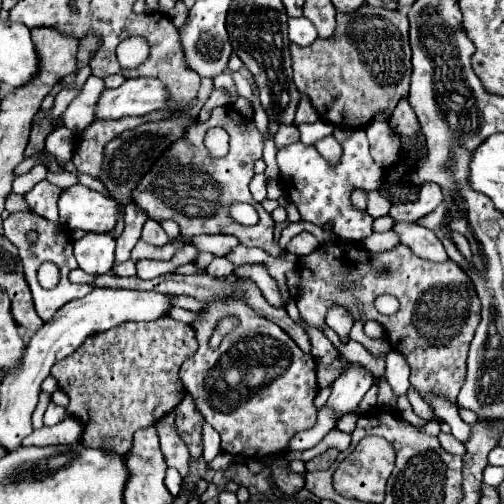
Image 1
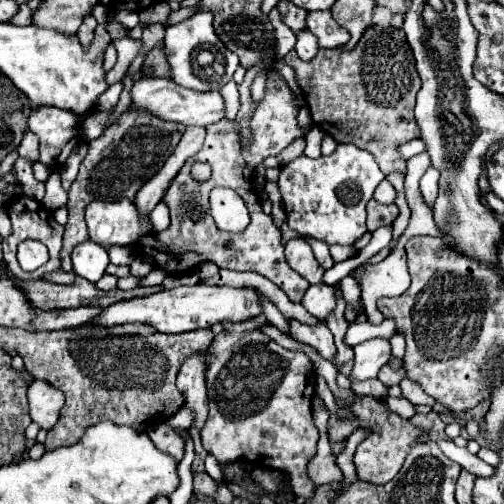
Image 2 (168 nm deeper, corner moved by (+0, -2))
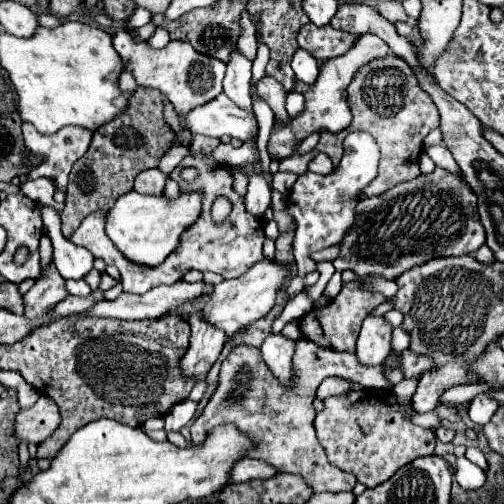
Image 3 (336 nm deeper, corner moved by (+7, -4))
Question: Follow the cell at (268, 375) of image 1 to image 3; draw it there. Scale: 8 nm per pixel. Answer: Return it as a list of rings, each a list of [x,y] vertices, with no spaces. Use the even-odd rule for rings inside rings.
[[[300,338],[296,342],[296,354],[292,360],[293,368],[298,372],[296,376],[296,388],[294,390],[282,390],[280,382],[268,372],[266,364],[262,362],[260,350],[252,346],[236,346],[228,360],[222,362],[220,370],[220,384],[214,396],[210,398],[208,406],[204,408],[202,416],[196,418],[192,424],[192,442],[200,444],[204,442],[206,434],[226,422],[234,422],[242,432],[252,436],[256,440],[256,448],[252,450],[250,458],[264,460],[274,464],[280,472],[288,474],[300,474],[314,492],[346,492],[356,486],[356,476],[342,472],[334,464],[328,462],[324,448],[318,442],[316,430],[314,430],[314,398],[316,388],[326,380],[328,376],[344,378],[348,382],[360,384],[362,388],[376,388],[376,390],[390,390],[392,384],[384,376],[384,368],[364,368],[360,360],[356,360],[354,354],[348,352],[334,352],[334,350],[322,350],[316,344],[308,342],[306,338]]]

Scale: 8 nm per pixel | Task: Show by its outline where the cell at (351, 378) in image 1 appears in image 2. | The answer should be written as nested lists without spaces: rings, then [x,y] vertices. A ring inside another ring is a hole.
[[[381,338],[357,344],[353,350],[355,350],[355,364],[349,374],[351,382],[365,382],[377,376],[381,366],[387,364],[391,356],[389,340],[381,340]]]

